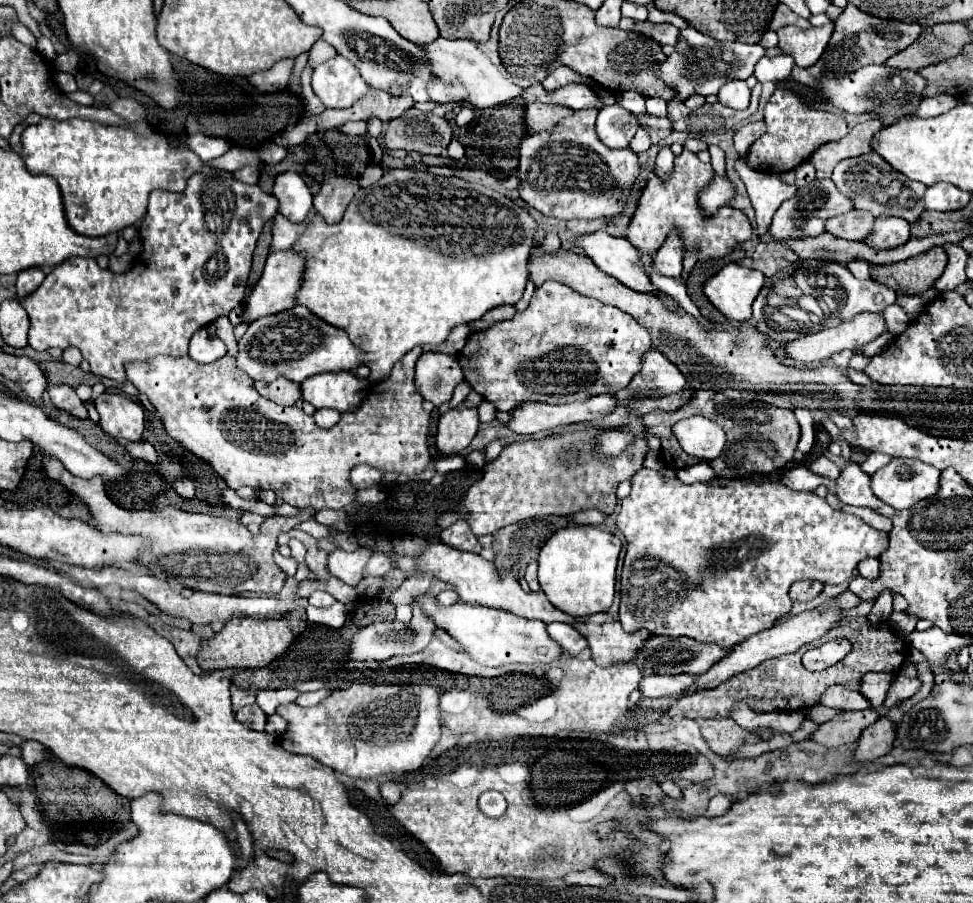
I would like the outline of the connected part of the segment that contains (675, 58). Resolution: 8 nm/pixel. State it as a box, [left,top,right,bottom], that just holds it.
[657,27,765,101]

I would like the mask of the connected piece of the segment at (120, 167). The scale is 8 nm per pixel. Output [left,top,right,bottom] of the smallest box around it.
[19,117,203,237]

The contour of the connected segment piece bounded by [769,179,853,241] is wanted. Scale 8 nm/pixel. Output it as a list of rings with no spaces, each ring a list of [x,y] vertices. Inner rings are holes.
[[[815,179],[801,187],[791,199],[783,201],[781,207],[775,211],[773,221],[769,225],[769,235],[773,235],[775,241],[787,241],[787,239],[803,239],[803,237],[817,237],[825,231],[825,221],[829,217],[835,217],[839,213],[847,213],[853,209],[853,203],[837,191],[831,179]]]

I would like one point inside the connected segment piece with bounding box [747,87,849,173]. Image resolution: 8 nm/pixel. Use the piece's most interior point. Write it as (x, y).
(794, 131)

